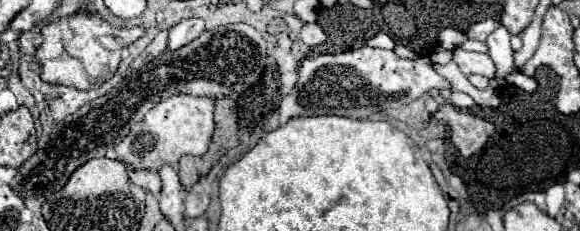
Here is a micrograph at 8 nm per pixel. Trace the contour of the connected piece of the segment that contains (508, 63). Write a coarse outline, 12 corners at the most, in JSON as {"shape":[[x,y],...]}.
{"shape":[[496,28],[486,38],[496,76],[506,78],[516,70],[510,32]]}

